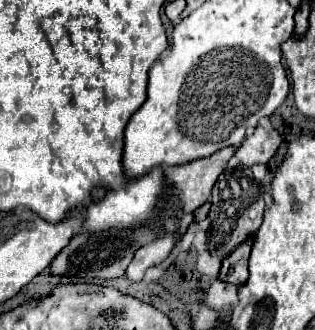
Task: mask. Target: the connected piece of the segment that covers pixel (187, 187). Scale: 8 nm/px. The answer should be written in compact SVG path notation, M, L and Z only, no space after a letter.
M226 147L206 159L184 163L184 167L164 167L166 179L176 187L176 195L182 199L184 213L196 211L204 201L208 201L218 175L224 171L234 153L236 147Z

